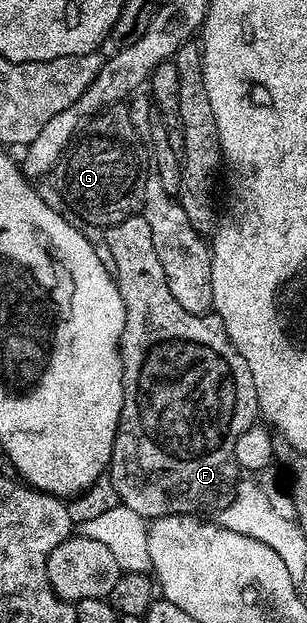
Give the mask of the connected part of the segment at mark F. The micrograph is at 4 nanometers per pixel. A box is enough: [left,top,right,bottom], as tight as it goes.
[105,214,258,520]

